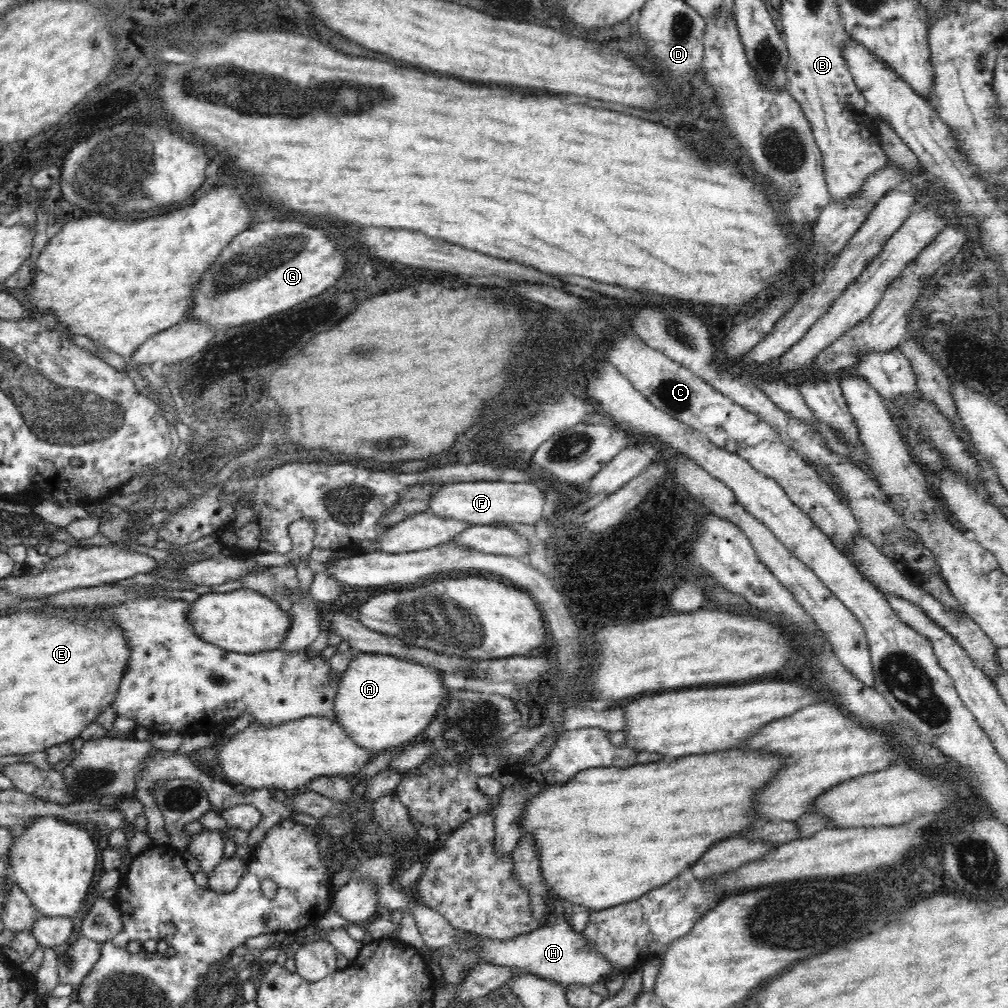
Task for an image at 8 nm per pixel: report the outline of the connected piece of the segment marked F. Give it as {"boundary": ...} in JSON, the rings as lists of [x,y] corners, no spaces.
{"boundary":[[[529,480],[522,482],[478,481],[450,482],[433,490],[429,498],[429,512],[440,518],[453,518],[472,525],[536,524],[544,519],[545,492]]]}

